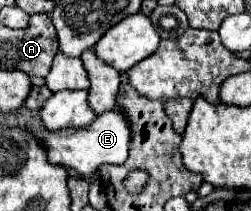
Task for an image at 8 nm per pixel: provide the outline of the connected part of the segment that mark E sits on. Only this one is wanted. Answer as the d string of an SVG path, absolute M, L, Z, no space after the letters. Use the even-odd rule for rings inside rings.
M115 108L105 114L99 114L97 120L83 130L45 132L45 134L39 134L39 140L47 148L49 162L71 166L83 178L89 178L101 164L123 164L127 160L129 144L131 144L131 122L121 108Z

